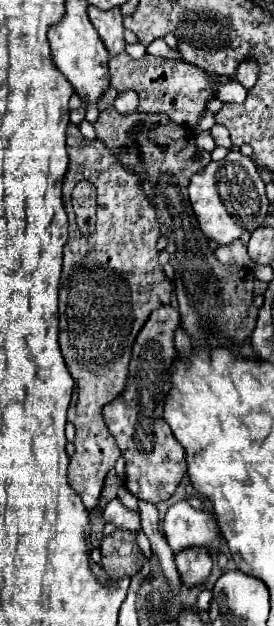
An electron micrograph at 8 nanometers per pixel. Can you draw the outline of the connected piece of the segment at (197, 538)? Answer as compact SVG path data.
M186 500L176 502L168 508L162 526L164 536L174 552L190 546L206 546L210 550L218 550L220 538L214 514L194 510Z

